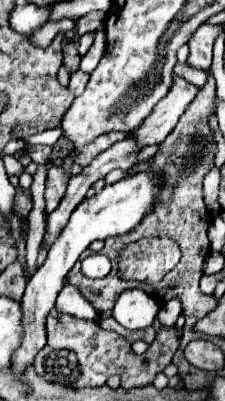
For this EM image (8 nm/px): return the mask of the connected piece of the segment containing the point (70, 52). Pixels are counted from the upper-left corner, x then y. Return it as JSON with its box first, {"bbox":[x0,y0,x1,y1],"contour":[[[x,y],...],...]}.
{"bbox":[64,41,80,73],"contour":[[[74,41],[64,43],[64,65],[68,65],[72,69],[70,73],[74,73],[78,69],[78,63],[80,63],[80,55],[78,55],[76,43]]]}

